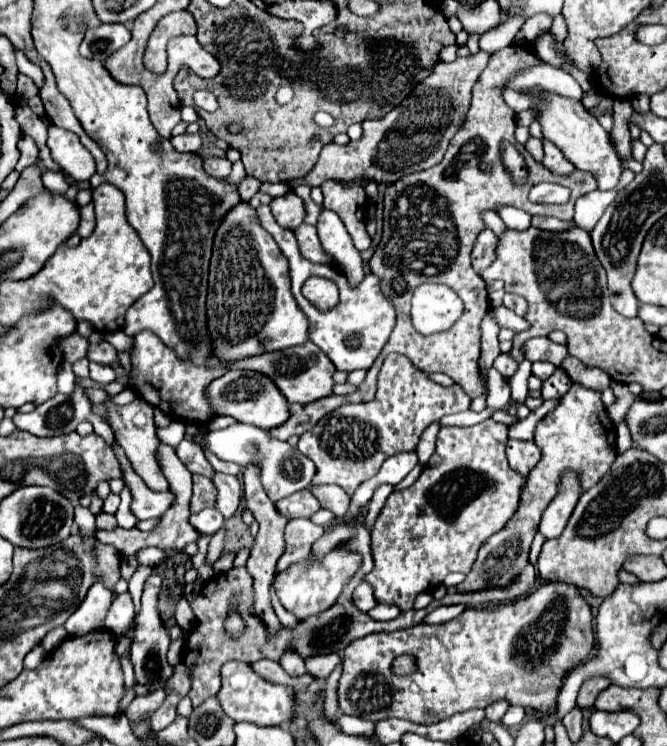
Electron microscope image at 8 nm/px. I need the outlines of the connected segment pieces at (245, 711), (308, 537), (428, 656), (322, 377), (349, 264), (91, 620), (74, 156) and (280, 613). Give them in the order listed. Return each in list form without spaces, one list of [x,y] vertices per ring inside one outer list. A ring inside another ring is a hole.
[[[232,660],[222,666],[222,688],[218,692],[218,700],[224,712],[236,722],[252,722],[256,726],[280,726],[294,720],[294,688],[286,688],[284,684],[274,684],[262,676],[256,676],[252,666],[246,662]]]
[[[306,518],[290,520],[284,530],[284,542],[286,542],[284,554],[280,556],[276,570],[280,573],[282,570],[286,570],[290,564],[304,560],[306,554],[310,552],[312,544],[322,534],[324,534],[324,526],[318,526],[312,520],[306,520]]]
[[[546,582],[536,592],[514,602],[496,604],[494,608],[466,608],[458,618],[438,626],[418,624],[398,632],[374,632],[362,640],[354,640],[354,644],[344,650],[338,702],[344,714],[370,722],[402,718],[416,724],[436,724],[456,712],[486,708],[498,700],[554,716],[558,708],[558,692],[562,690],[566,674],[590,658],[594,644],[592,608],[578,588],[572,584]],[[402,654],[412,656],[416,662],[416,670],[408,676],[396,676],[392,672],[394,658]]]
[[[306,342],[302,346],[294,346],[294,348],[286,348],[280,352],[268,352],[268,354],[252,356],[252,358],[236,362],[232,368],[258,370],[258,372],[270,376],[276,382],[276,386],[282,390],[282,394],[286,396],[288,402],[308,404],[308,402],[314,402],[318,398],[326,398],[326,396],[334,394],[332,392],[334,390],[334,380],[332,380],[334,364],[312,342]]]
[[[322,209],[316,224],[318,236],[325,252],[342,266],[351,286],[357,286],[364,278],[362,257],[354,248],[342,220],[331,211]]]
[[[102,578],[96,580],[78,610],[66,620],[68,636],[84,636],[98,628],[104,628],[106,612],[112,604],[112,592],[102,584]]]
[[[50,126],[46,142],[50,148],[52,160],[55,160],[63,169],[77,181],[89,181],[90,176],[96,172],[94,158],[86,148],[82,148],[76,134],[70,134],[68,130]]]
[[[273,584],[270,587],[271,600],[272,600],[272,608],[274,608],[274,612],[276,612],[276,616],[278,616],[278,620],[282,622],[282,624],[286,624],[288,628],[294,628],[294,624],[298,622],[290,612],[286,612],[282,606],[280,606],[280,602],[278,602],[278,597],[275,594]]]

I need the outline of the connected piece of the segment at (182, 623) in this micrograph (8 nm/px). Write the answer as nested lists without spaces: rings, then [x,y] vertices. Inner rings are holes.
[[[184,594],[180,596],[180,600],[176,604],[176,622],[184,630],[190,630],[192,624],[194,624],[194,614],[192,614],[192,608],[190,608],[190,604],[188,604]]]

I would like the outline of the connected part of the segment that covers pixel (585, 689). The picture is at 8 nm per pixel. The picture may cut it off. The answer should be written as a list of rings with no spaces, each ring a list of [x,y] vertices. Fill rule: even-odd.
[[[594,676],[594,678],[586,680],[586,684],[582,684],[582,688],[580,688],[580,692],[578,692],[578,704],[580,704],[582,708],[592,708],[596,696],[598,696],[604,688],[608,688],[610,684],[612,684],[612,682],[606,680],[606,676]]]

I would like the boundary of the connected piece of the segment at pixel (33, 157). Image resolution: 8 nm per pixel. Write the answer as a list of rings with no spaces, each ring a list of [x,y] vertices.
[[[22,136],[20,142],[18,142],[18,148],[20,148],[20,160],[16,164],[18,172],[22,172],[24,168],[38,162],[38,146],[30,136]]]

